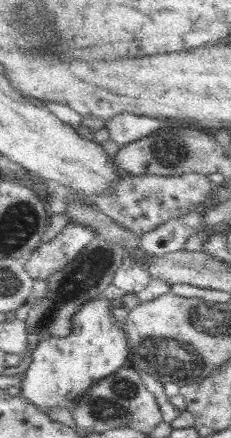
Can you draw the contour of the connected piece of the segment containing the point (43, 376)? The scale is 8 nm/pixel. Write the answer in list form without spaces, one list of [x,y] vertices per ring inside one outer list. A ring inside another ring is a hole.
[[[94,298],[74,315],[70,336],[39,340],[24,374],[19,395],[42,412],[50,408],[64,408],[72,412],[76,405],[74,401],[88,393],[93,384],[129,364],[129,337],[117,324],[112,308],[111,300]]]

